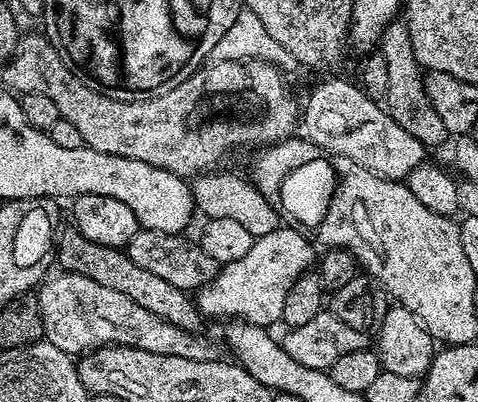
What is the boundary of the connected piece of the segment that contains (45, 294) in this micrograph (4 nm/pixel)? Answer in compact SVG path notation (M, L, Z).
M59 272L48 277L38 289L37 307L42 318L46 343L70 356L84 355L109 345L125 345L153 354L173 354L177 358L193 361L215 361L222 357L222 345L205 334L181 330L166 322L157 314L150 313L140 303L109 286L98 285L91 278L72 272Z

